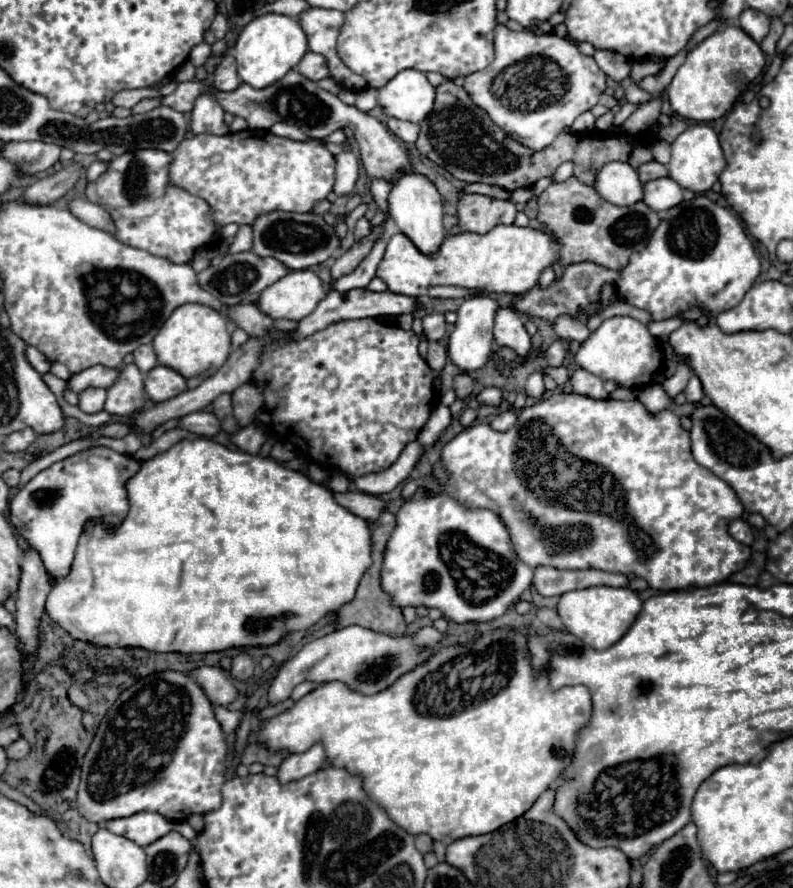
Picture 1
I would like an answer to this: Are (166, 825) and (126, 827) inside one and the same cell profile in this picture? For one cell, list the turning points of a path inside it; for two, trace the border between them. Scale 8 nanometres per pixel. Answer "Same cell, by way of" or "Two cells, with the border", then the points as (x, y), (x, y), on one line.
Same cell, by way of (147, 822)

